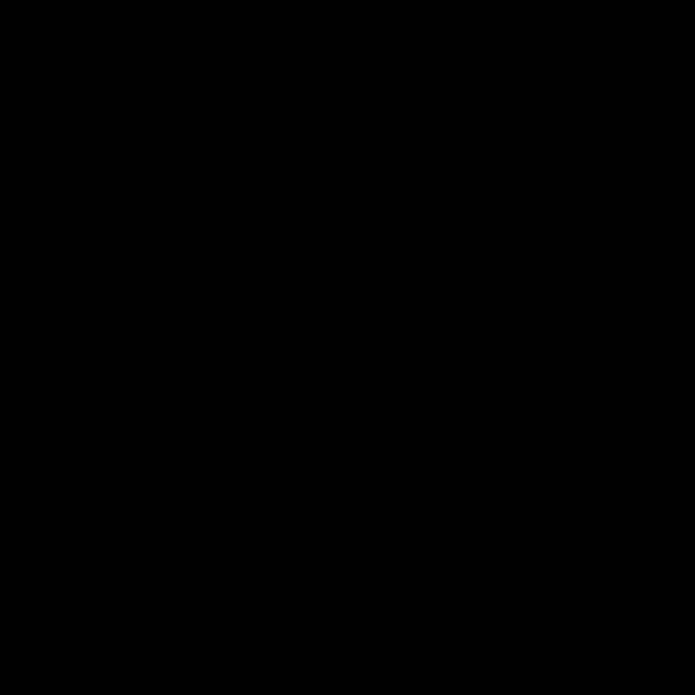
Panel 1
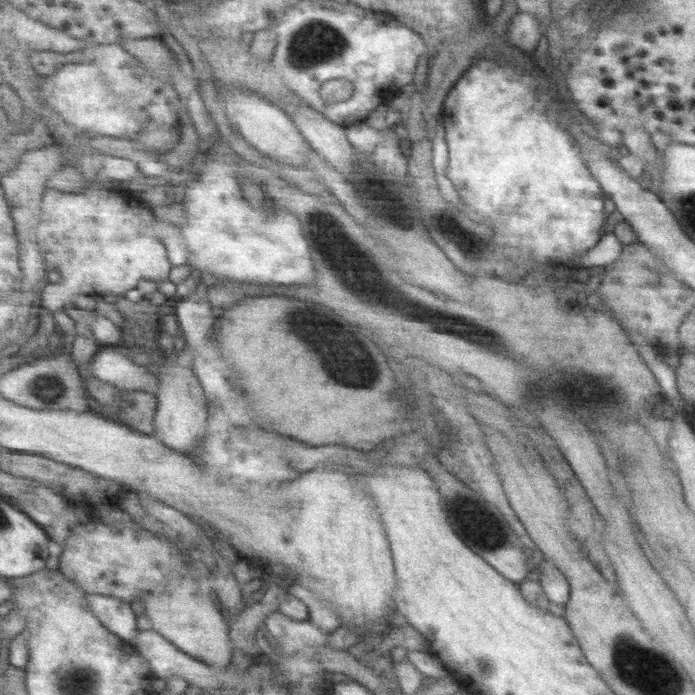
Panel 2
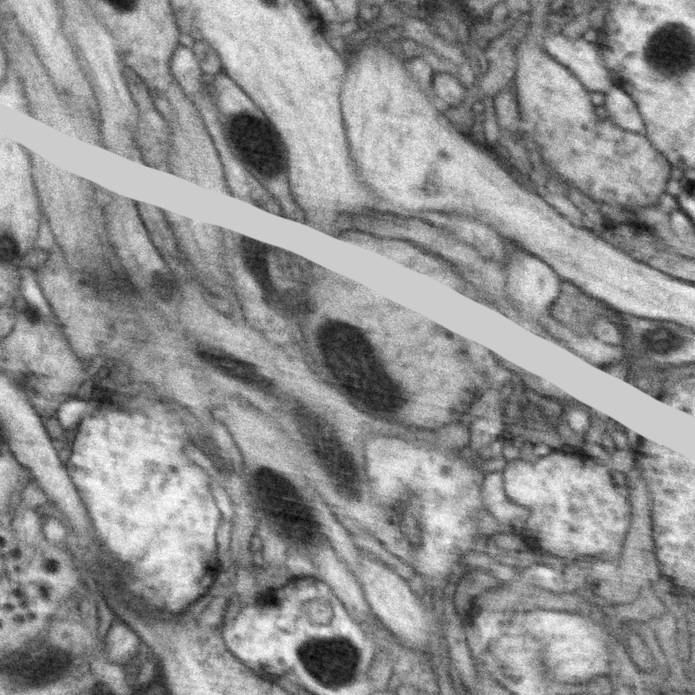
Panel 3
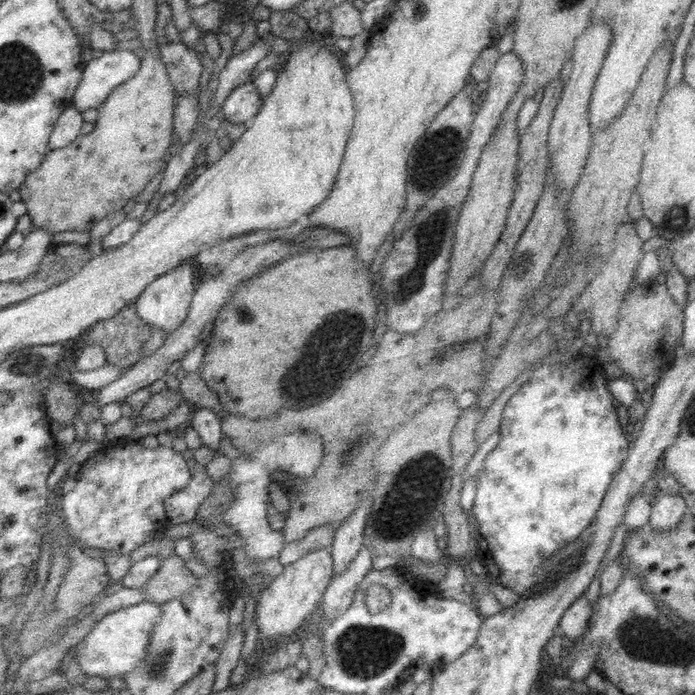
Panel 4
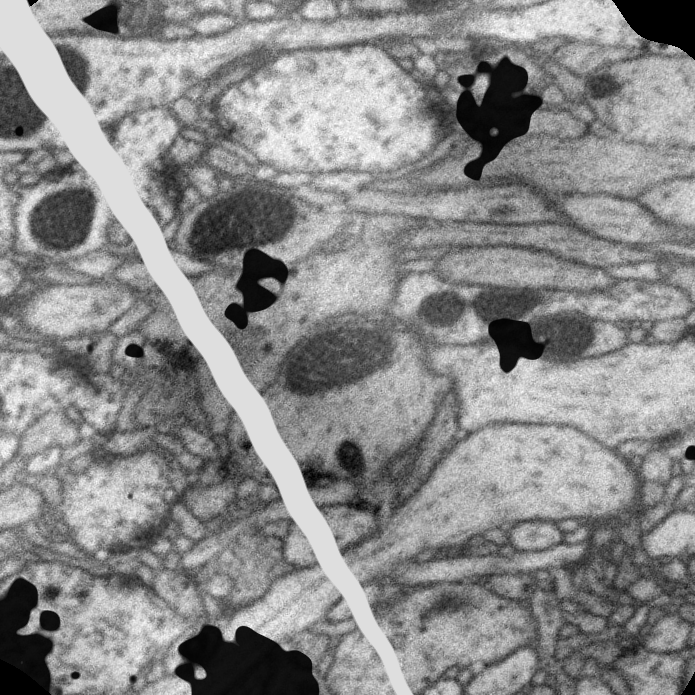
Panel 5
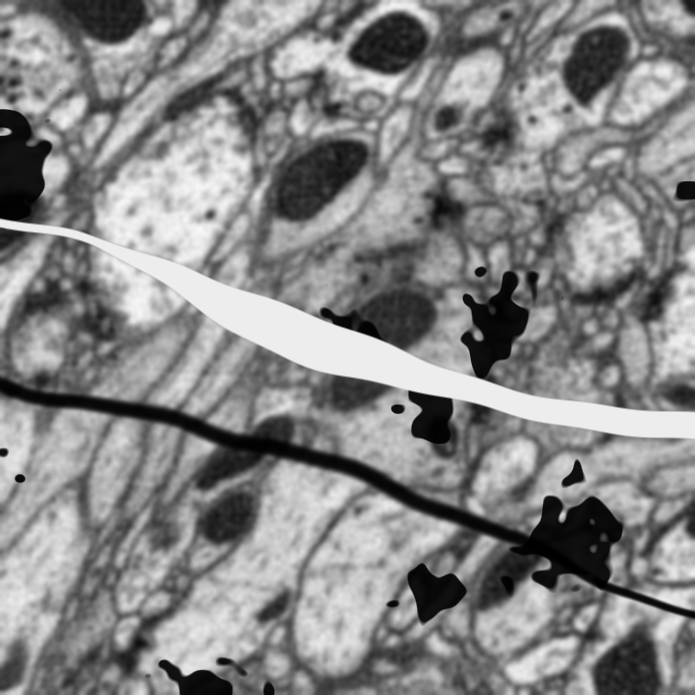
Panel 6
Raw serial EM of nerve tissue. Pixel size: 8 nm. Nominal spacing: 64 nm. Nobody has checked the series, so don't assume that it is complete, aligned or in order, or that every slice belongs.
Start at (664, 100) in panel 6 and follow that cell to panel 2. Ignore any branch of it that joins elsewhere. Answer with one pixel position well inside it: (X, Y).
(82, 93)

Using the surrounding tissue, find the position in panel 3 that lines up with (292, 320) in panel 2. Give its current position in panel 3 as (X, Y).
(391, 398)

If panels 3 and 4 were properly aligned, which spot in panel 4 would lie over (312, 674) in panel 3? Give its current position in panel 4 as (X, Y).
(390, 666)

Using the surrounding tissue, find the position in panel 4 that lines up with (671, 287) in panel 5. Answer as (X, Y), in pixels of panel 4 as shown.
(525, 76)

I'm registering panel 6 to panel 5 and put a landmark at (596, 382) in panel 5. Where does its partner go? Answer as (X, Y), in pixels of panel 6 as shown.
(244, 570)

